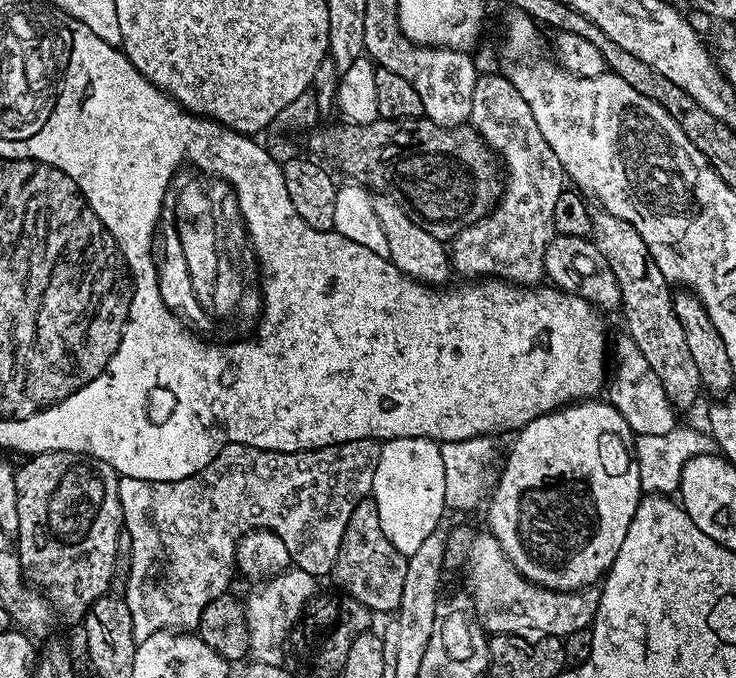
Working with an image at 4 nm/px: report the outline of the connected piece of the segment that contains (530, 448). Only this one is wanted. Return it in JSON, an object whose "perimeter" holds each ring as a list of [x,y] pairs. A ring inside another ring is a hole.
{"perimeter":[[[589,398],[537,416],[519,429],[514,439],[488,504],[487,531],[502,546],[509,562],[532,584],[559,592],[595,585],[618,558],[642,495],[634,433],[626,418],[613,404]]]}

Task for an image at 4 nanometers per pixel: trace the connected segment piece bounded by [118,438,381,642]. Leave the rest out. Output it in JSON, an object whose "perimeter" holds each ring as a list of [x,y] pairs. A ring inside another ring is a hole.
{"perimeter":[[[372,438],[355,440],[354,442],[342,442],[341,444],[326,446],[325,448],[311,448],[310,450],[306,450],[305,452],[275,452],[274,450],[262,450],[261,448],[255,448],[254,446],[250,446],[249,444],[227,444],[226,447],[224,447],[224,449],[222,449],[201,472],[199,472],[198,474],[194,474],[190,478],[182,478],[181,480],[167,480],[166,482],[150,482],[149,480],[143,480],[142,478],[130,478],[129,476],[120,476],[120,485],[118,486],[118,498],[120,499],[120,505],[122,506],[122,510],[124,511],[124,523],[122,525],[122,528],[130,532],[131,541],[133,542],[133,562],[130,566],[130,574],[128,575],[128,585],[126,586],[126,590],[122,594],[122,598],[130,606],[130,618],[132,619],[132,625],[134,626],[134,638],[136,639],[136,641],[139,642],[141,640],[145,640],[146,638],[150,638],[150,634],[154,634],[155,632],[195,629],[197,625],[199,625],[200,615],[202,614],[202,610],[204,609],[204,607],[206,607],[207,604],[209,604],[210,601],[212,601],[214,598],[223,596],[229,591],[228,583],[230,583],[232,580],[232,572],[234,576],[234,565],[236,562],[236,543],[238,543],[240,539],[242,539],[242,537],[246,535],[247,532],[251,532],[253,528],[265,528],[266,530],[270,530],[274,534],[278,534],[278,538],[282,538],[282,542],[286,542],[286,550],[290,554],[292,564],[295,565],[295,567],[306,570],[310,573],[310,575],[317,578],[323,578],[323,576],[326,575],[327,572],[329,575],[329,573],[331,573],[336,567],[338,550],[342,546],[342,538],[346,534],[346,526],[350,522],[350,514],[354,514],[354,510],[358,506],[358,502],[369,499],[372,490],[372,483],[374,482],[375,467],[378,466],[380,447],[381,445]]]}

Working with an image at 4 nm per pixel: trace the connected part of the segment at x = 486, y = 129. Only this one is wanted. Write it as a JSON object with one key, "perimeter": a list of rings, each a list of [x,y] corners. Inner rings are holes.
{"perimeter":[[[477,75],[472,95],[472,115],[470,124],[476,127],[483,143],[497,157],[504,159],[502,164],[502,191],[495,208],[483,216],[478,222],[466,226],[450,241],[450,264],[464,275],[464,278],[499,278],[521,286],[536,286],[545,279],[544,251],[554,233],[554,202],[558,202],[558,194],[566,191],[564,167],[558,162],[558,154],[550,150],[550,142],[542,138],[542,130],[538,130],[538,122],[534,122],[534,114],[530,114],[530,106],[526,106],[526,98],[518,94],[518,90],[508,81],[507,76]]]}

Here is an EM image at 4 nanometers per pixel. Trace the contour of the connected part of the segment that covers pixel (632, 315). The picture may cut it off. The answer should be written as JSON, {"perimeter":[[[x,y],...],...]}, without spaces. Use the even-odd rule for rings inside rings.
{"perimeter":[[[597,207],[591,215],[592,234],[590,239],[592,245],[598,250],[598,254],[602,254],[602,258],[606,258],[606,266],[610,266],[610,270],[614,270],[614,278],[618,282],[620,291],[620,308],[622,313],[624,312],[624,324],[628,327],[627,339],[634,346],[638,346],[638,350],[642,350],[642,358],[646,358],[650,371],[658,374],[658,382],[662,382],[662,390],[666,392],[666,398],[671,402],[672,407],[677,410],[690,407],[699,398],[700,392],[702,393],[702,385],[698,366],[694,362],[694,358],[690,358],[690,346],[686,346],[686,334],[682,334],[682,322],[678,322],[678,314],[674,314],[673,289],[662,274],[662,270],[658,270],[658,262],[654,262],[654,258],[650,258],[650,250],[646,246],[646,242],[642,242],[642,234],[638,234],[638,230],[634,230],[634,226],[630,226],[630,222],[622,222],[622,218],[610,214],[602,207]]]}

